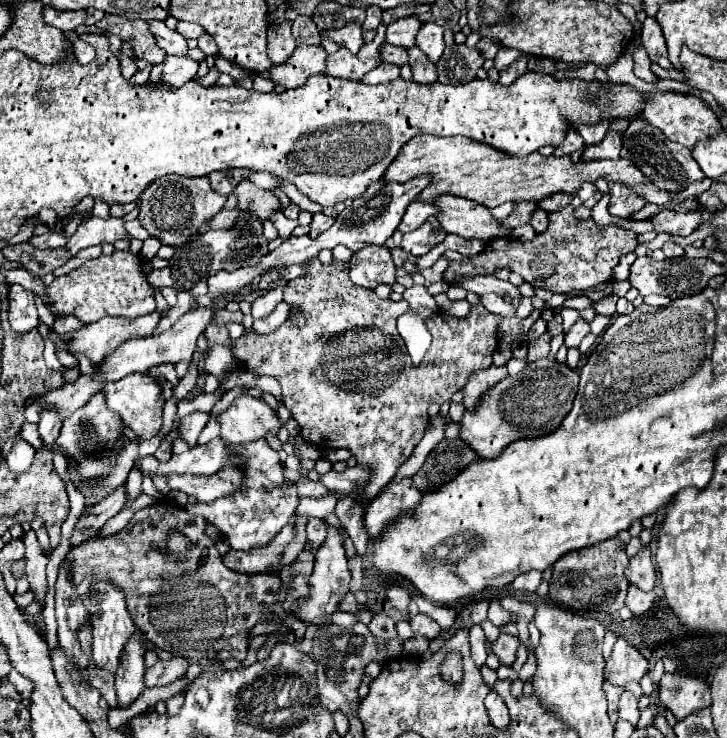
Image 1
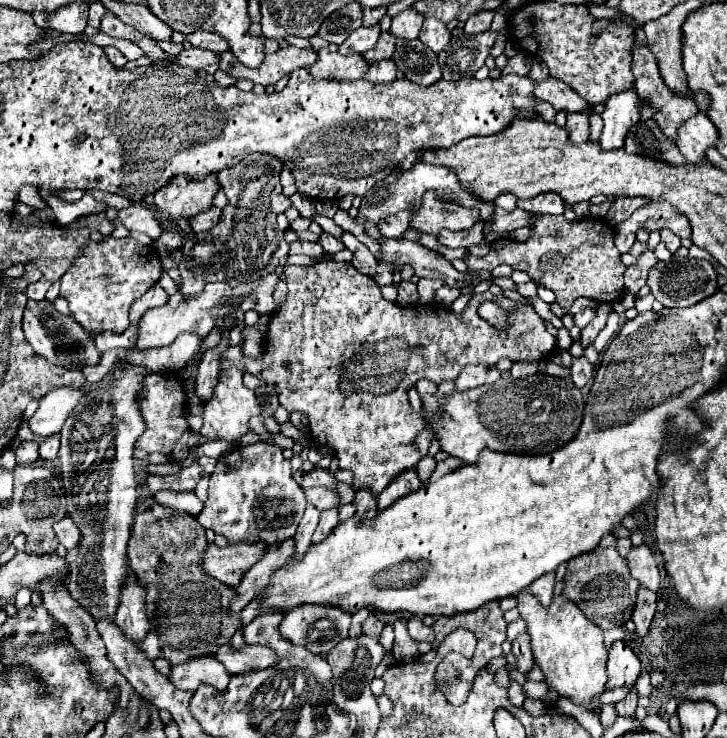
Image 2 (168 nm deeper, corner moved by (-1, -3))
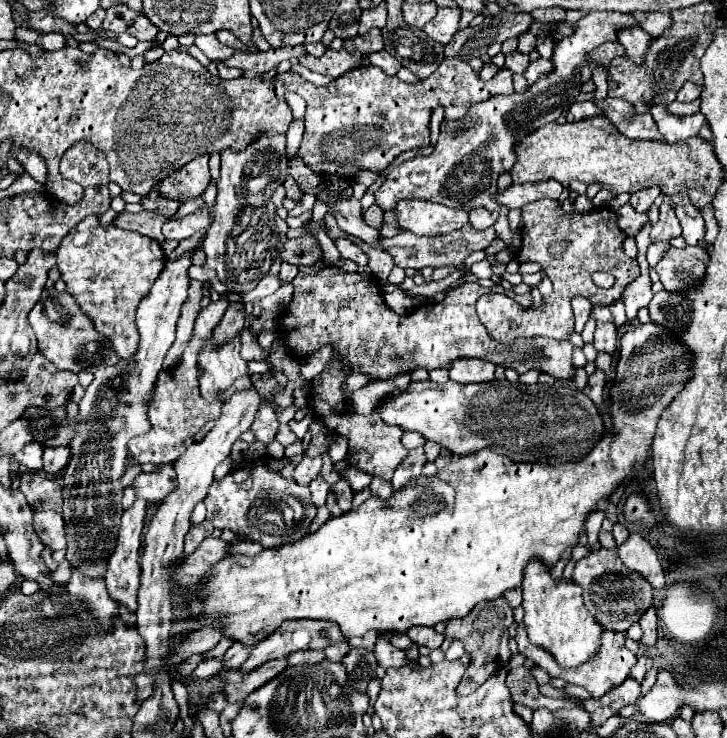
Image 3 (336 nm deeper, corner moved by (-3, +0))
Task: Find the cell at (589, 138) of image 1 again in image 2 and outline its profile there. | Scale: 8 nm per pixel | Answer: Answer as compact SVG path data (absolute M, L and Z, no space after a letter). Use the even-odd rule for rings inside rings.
M548 78L546 82L538 82L536 84L536 90L534 90L534 96L552 104L554 110L562 110L566 114L572 114L572 112L584 112L588 116L594 114L592 106L588 102L584 102L570 86L566 86L564 82L556 80L556 78Z

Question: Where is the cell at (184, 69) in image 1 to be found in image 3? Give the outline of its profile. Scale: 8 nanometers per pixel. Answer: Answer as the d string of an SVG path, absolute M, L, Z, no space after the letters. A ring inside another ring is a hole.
M214 33L212 35L196 35L196 47L208 59L214 59L214 61L224 61L224 59L228 59L234 53L234 49L222 45Z

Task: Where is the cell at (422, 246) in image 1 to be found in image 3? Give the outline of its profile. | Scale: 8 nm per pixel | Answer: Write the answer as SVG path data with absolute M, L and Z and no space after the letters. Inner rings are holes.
M472 209L470 211L470 223L476 229L488 229L498 221L498 213L496 211L488 211L488 209Z

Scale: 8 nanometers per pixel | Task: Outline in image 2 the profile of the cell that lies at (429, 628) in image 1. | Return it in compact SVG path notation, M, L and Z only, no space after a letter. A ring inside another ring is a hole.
M420 618L408 620L408 632L416 642L434 642L434 630L430 626L424 626Z

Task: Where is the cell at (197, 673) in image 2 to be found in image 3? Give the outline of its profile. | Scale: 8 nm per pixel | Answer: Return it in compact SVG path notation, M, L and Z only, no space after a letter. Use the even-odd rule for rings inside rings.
M274 659L270 663L264 663L262 667L254 669L252 673L248 673L246 677L240 675L240 671L230 671L230 673L218 673L216 677L220 677L222 681L226 681L226 699L228 703L236 703L242 701L246 695L250 695L252 691L256 691L258 687L266 685L270 679L278 677L284 669L288 667L286 659Z

